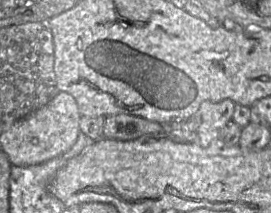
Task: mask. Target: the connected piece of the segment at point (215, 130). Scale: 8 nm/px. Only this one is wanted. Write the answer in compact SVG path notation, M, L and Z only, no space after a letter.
M230 99L221 102L203 101L194 114L195 132L199 145L207 147L211 142L222 139L222 131L232 121L235 103Z

